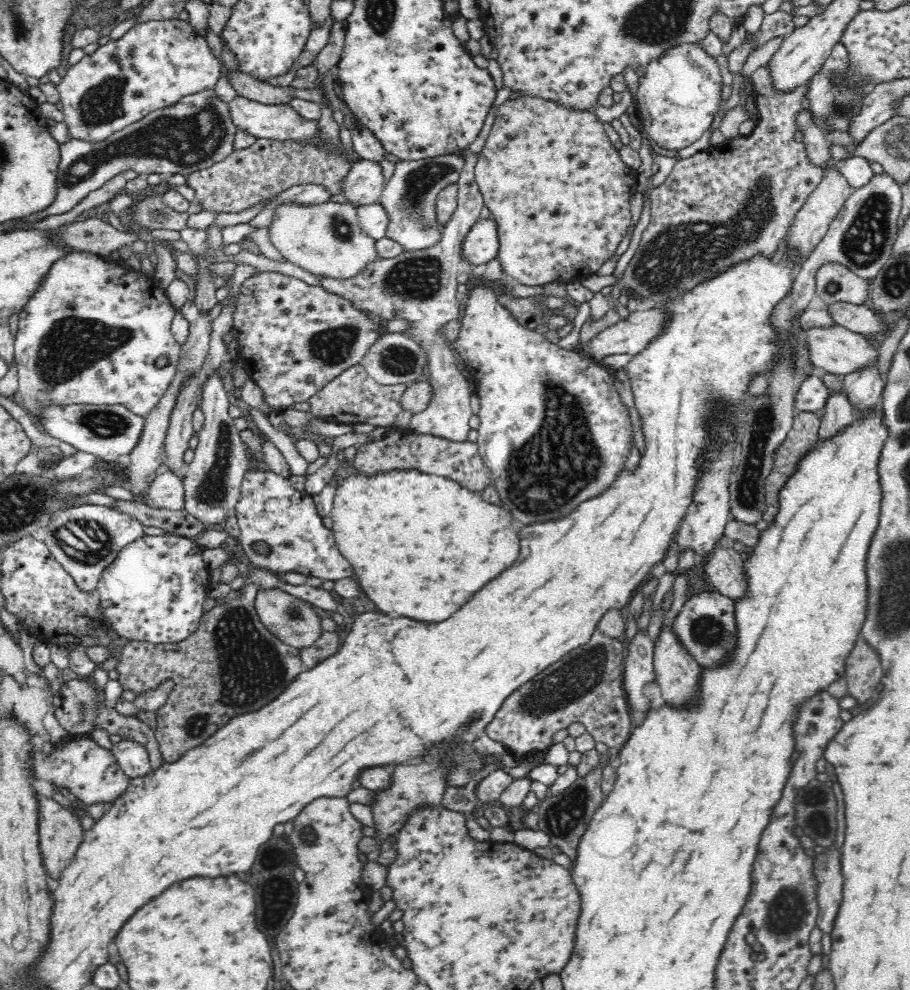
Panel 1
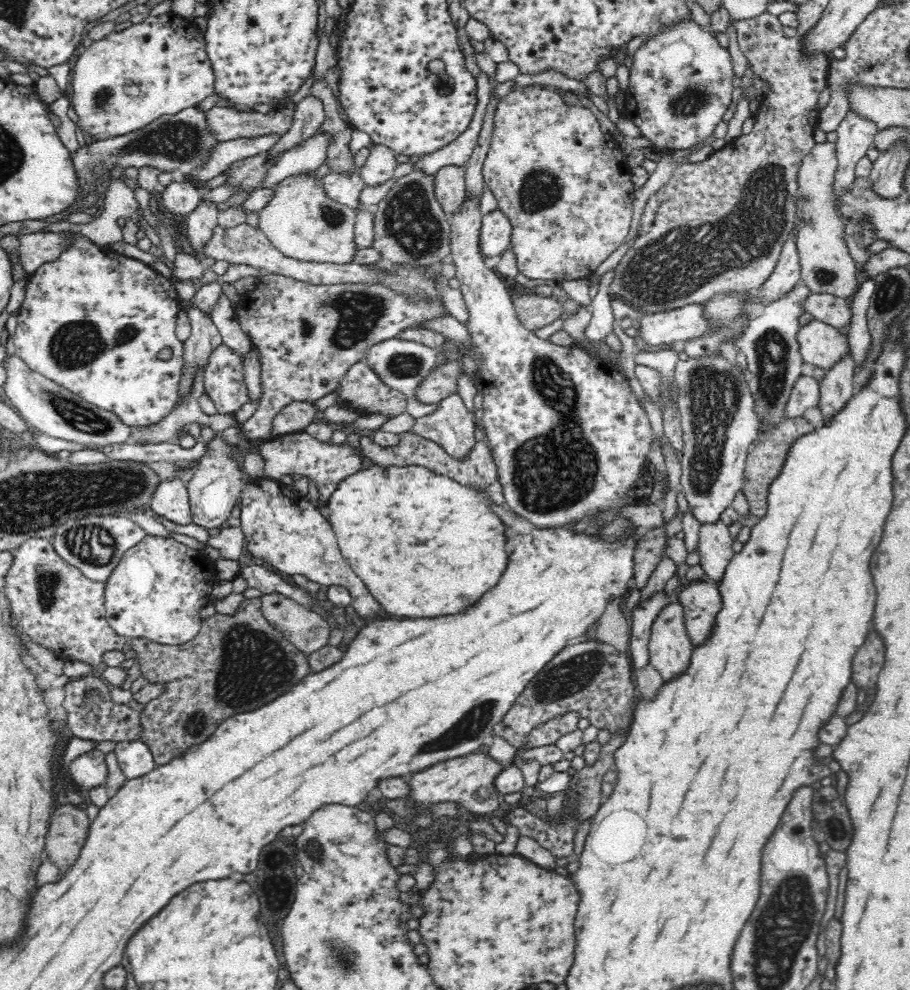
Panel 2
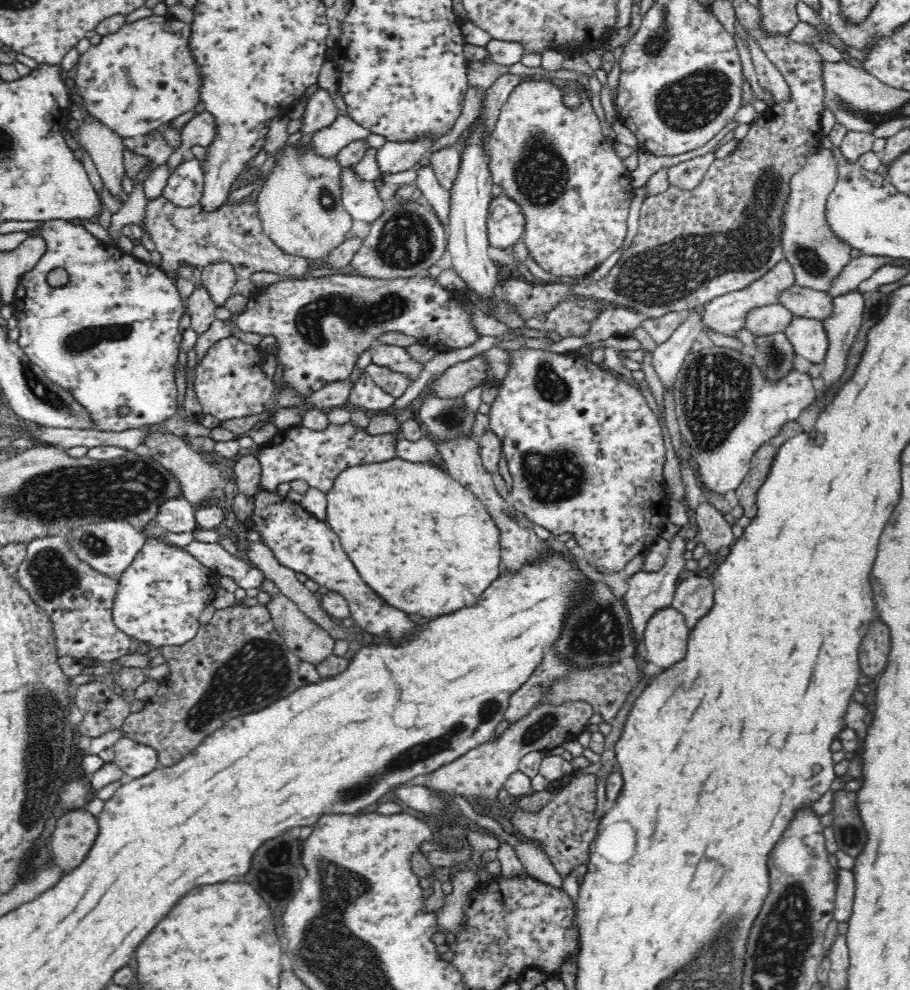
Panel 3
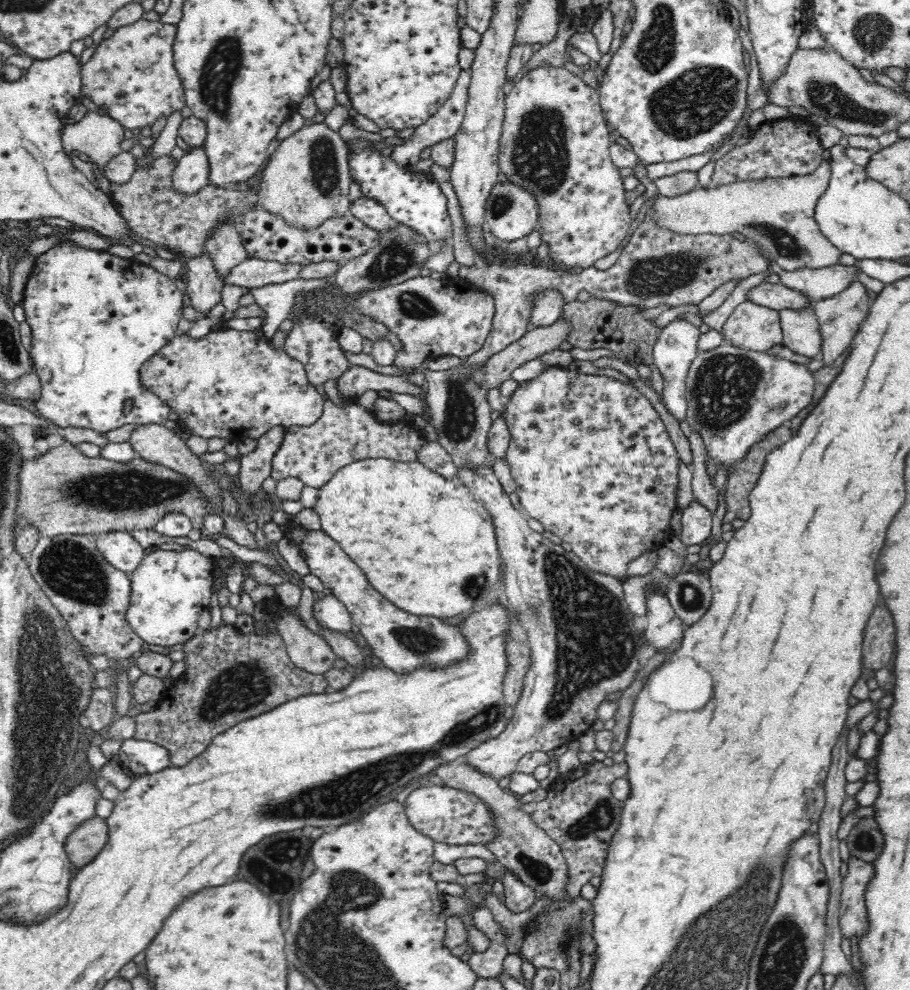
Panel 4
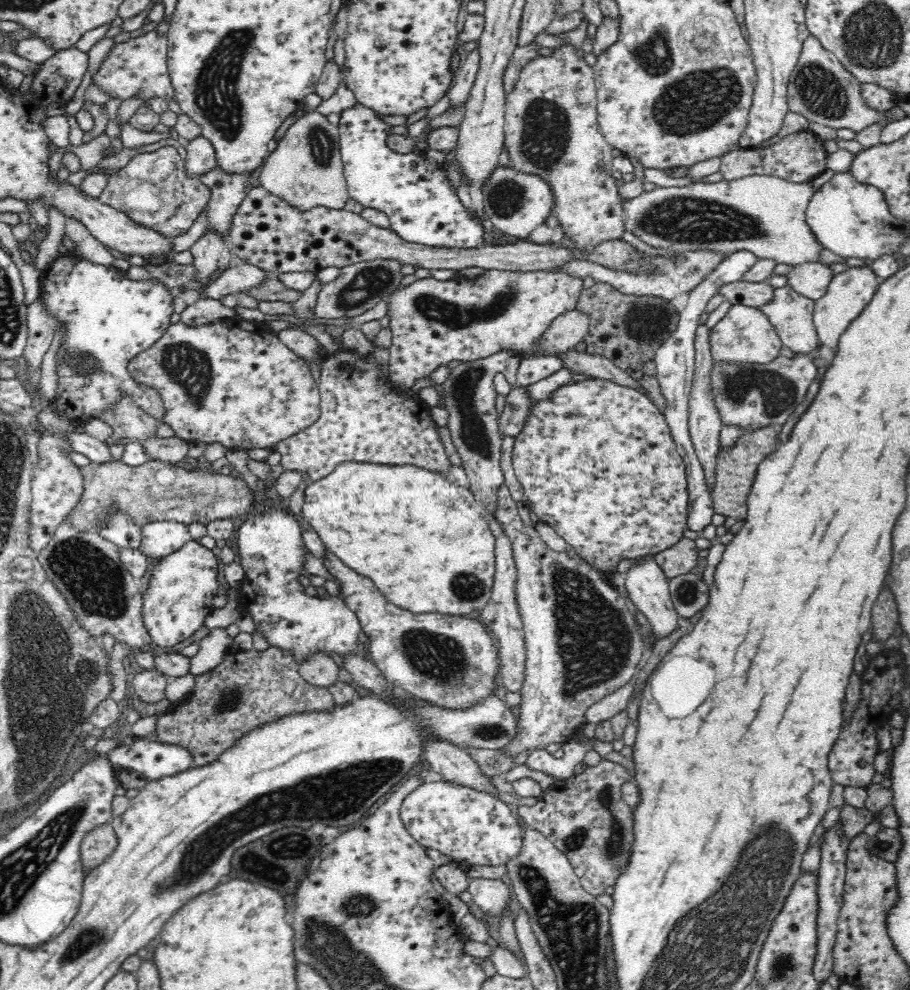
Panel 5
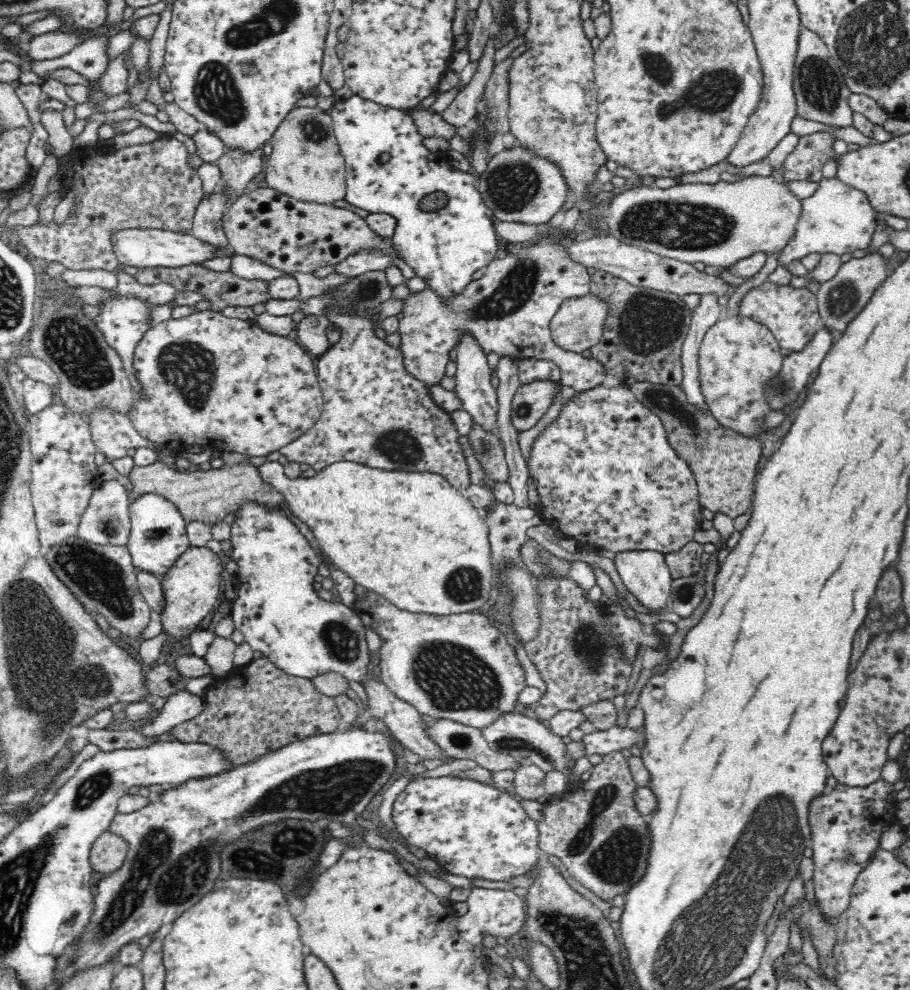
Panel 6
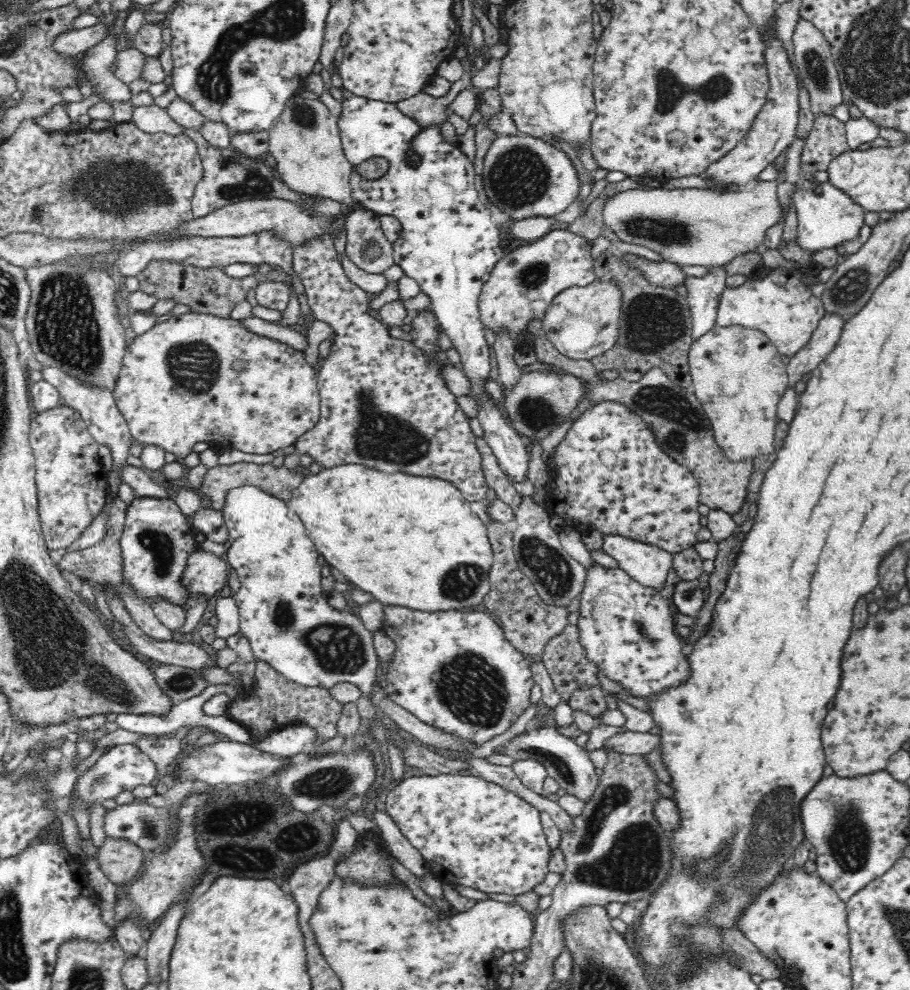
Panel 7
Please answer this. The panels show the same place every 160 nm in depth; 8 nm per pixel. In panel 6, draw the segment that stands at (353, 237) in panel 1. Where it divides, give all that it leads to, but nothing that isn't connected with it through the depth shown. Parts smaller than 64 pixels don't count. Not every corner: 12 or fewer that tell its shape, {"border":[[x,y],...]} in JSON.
{"border":[[295,106],[268,141],[265,180],[302,202],[345,198],[333,119]]}

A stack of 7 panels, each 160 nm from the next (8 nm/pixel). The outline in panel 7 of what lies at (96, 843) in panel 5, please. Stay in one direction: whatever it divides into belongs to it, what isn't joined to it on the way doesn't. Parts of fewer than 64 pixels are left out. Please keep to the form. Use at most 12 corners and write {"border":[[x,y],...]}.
{"border":[[106,837],[96,854],[114,884],[130,884],[145,866],[145,852]]}

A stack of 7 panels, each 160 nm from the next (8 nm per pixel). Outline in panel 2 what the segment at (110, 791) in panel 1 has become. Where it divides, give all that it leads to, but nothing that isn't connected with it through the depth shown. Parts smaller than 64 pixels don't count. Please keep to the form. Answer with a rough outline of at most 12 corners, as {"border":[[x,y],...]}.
{"border":[[92,749],[74,759],[69,776],[83,790],[106,784],[105,754]]}

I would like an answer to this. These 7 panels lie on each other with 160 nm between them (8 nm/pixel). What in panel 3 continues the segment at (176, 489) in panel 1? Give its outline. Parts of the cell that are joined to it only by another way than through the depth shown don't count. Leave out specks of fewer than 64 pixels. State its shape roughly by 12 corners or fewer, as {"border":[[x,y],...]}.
{"border":[[172,498],[158,510],[155,524],[166,532],[192,532],[191,504]]}

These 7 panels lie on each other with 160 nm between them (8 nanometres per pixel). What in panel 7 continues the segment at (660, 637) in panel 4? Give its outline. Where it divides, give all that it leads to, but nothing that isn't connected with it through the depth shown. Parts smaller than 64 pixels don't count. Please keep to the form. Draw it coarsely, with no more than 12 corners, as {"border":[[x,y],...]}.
{"border":[[622,534],[603,550],[643,586],[664,591],[673,554]]}

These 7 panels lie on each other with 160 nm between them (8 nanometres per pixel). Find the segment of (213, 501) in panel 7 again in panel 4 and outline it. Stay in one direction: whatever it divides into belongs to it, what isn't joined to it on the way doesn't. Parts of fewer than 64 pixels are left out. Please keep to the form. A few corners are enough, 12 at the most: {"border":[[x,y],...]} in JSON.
{"border":[[68,442],[20,472],[40,536],[153,529],[238,513],[185,474]]}

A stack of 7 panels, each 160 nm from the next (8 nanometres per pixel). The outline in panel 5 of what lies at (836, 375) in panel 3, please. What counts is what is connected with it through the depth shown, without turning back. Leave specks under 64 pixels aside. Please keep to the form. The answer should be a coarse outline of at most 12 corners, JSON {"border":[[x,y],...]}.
{"border":[[848,267],[815,300],[813,324],[828,354],[883,278]]}

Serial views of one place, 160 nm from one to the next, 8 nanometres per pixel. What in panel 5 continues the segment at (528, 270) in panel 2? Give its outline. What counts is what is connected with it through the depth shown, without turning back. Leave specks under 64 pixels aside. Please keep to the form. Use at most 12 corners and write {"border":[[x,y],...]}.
{"border":[[572,42],[505,100],[512,166],[542,175],[565,236],[624,234],[594,67]]}

